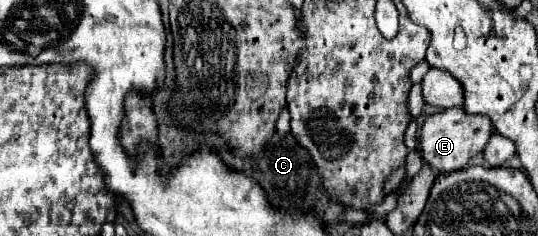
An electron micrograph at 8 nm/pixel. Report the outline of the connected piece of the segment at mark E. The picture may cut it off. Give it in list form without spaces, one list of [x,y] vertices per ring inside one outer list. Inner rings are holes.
[[[448,108],[426,118],[420,130],[420,156],[430,164],[438,174],[462,170],[472,156],[480,154],[486,146],[486,140],[494,134],[492,124],[486,116],[466,114],[462,108]]]

